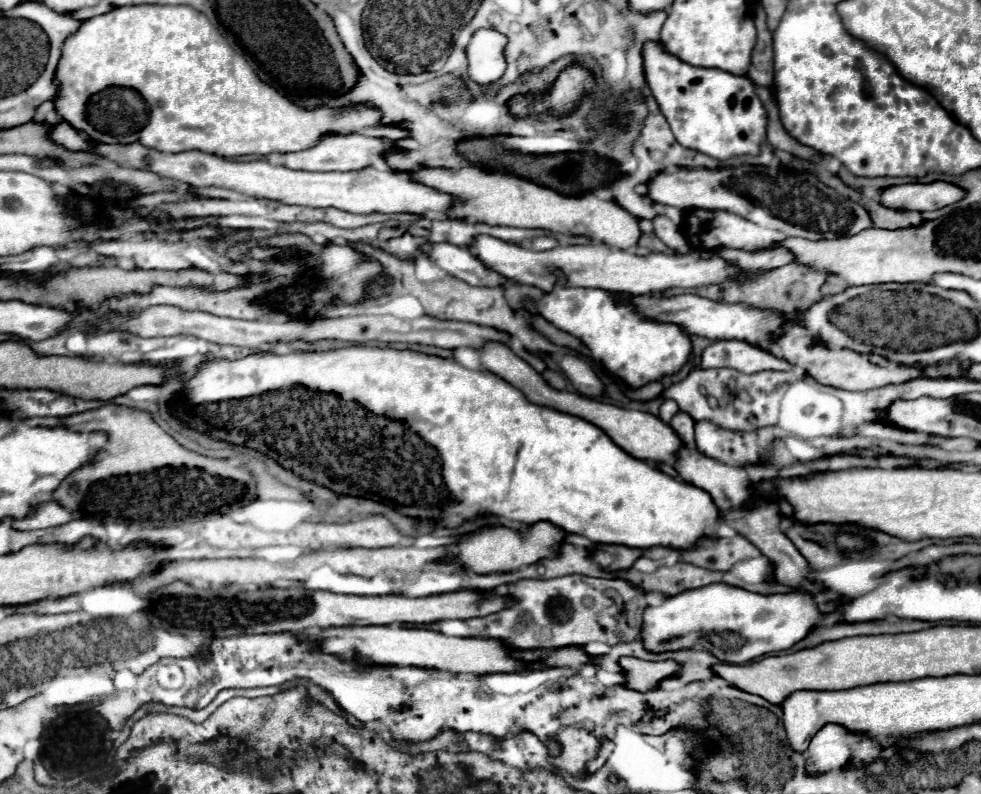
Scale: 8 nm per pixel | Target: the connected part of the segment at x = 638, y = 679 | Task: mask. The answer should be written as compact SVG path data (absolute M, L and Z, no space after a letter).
M620 658L620 666L626 674L626 686L638 692L646 692L658 686L660 680L678 672L678 664L672 660L666 662L646 662L638 658Z

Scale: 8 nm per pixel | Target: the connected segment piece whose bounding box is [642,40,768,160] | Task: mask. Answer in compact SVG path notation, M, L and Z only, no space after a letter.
M654 40L644 42L642 60L648 88L654 100L658 102L662 114L666 116L676 140L682 146L698 150L718 160L760 152L760 144L766 140L768 118L760 98L754 92L754 84L746 76L732 76L730 72L720 72L716 68L692 68L692 64L684 64L682 60L676 60L676 56L672 56L670 52L664 52L664 46Z

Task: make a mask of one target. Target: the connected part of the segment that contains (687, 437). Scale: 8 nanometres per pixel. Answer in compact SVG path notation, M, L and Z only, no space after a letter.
M678 412L670 420L670 424L672 424L672 430L676 432L676 436L680 436L680 440L684 440L686 446L692 446L694 444L694 438L692 438L694 436L694 420L688 414Z

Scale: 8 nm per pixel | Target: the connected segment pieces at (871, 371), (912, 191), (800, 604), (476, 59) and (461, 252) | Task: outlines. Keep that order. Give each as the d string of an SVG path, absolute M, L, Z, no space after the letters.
M784 324L784 332L780 334L780 340L774 340L774 346L778 348L778 354L784 360L788 360L794 366L804 368L816 382L824 386L848 390L848 392L882 388L884 384L904 384L916 378L940 378L940 376L932 376L928 368L904 368L904 364L890 364L882 368L882 366L872 364L868 356L860 356L858 352L852 352L848 348L828 348L828 344L812 336L812 332L804 332L800 324Z
M936 180L928 184L908 182L908 184L886 188L880 202L890 208L924 212L924 210L940 210L944 206L960 202L962 198L964 198L964 192L960 192L956 184Z
M708 584L702 588L686 590L676 596L666 598L660 606L648 606L644 610L644 626L642 626L642 640L646 650L650 652L668 652L668 650L706 650L712 652L722 662L730 664L746 664L760 656L788 650L800 640L804 640L818 624L826 618L818 610L818 600L810 592L790 591L788 594L756 594L744 588L736 588L730 584Z
M478 30L466 52L468 52L468 60L470 60L470 80L482 84L482 86L490 86L492 82L496 82L506 68L506 62L502 58L502 50L506 46L506 36L502 36L496 30Z
M442 242L436 246L424 246L424 252L428 254L428 258L434 264L444 268L454 278L464 280L466 284L504 286L504 280L500 280L500 276L496 276L496 272L488 272L488 268L484 268L484 264L480 264L480 260L476 260L476 256L472 256L472 252L468 252L468 248L460 248L460 246Z

